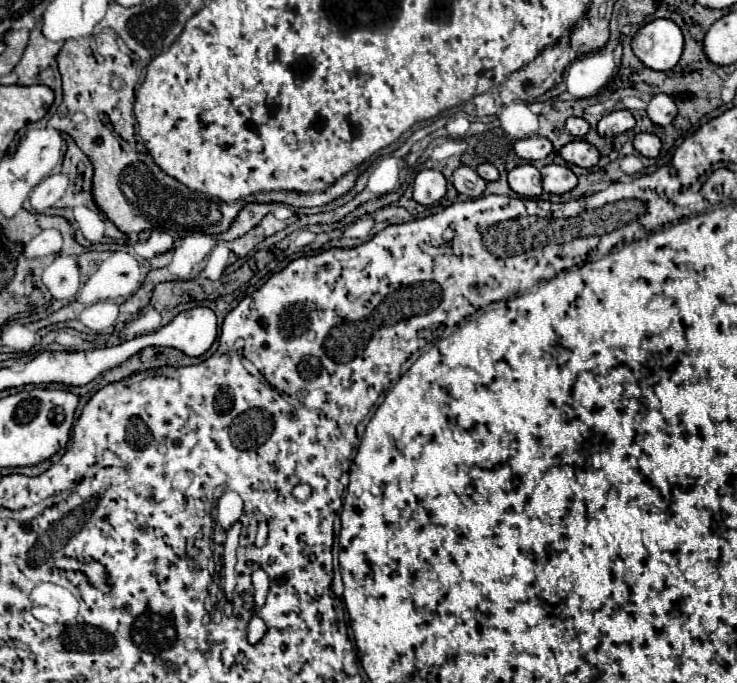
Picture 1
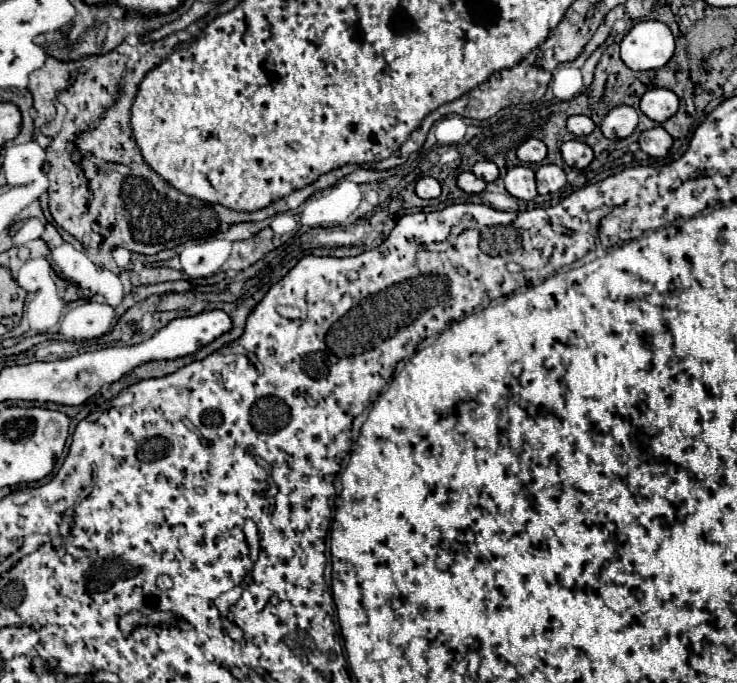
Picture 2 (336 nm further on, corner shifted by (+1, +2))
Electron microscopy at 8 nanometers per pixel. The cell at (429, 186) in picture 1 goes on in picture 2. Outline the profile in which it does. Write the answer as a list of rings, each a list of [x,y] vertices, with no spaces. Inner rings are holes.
[[[423,176],[417,182],[417,196],[419,198],[437,198],[441,194],[441,184],[433,176]]]

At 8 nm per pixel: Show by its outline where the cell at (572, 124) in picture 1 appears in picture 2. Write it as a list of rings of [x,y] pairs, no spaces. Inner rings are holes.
[[[571,116],[571,118],[567,120],[567,130],[569,130],[573,136],[577,136],[577,138],[589,136],[589,134],[593,132],[593,128],[595,128],[595,124],[593,124],[593,120],[587,118],[587,116]]]

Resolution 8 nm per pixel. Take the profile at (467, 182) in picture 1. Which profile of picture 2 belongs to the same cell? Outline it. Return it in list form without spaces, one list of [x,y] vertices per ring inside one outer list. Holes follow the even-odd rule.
[[[463,172],[457,178],[457,184],[461,190],[465,190],[467,194],[481,194],[485,190],[485,182],[479,180],[477,176],[473,176],[473,172]]]

